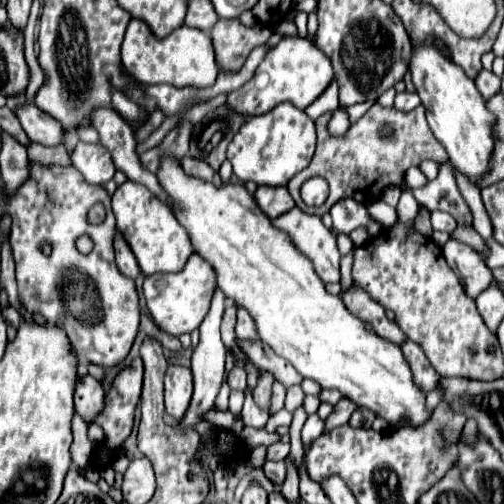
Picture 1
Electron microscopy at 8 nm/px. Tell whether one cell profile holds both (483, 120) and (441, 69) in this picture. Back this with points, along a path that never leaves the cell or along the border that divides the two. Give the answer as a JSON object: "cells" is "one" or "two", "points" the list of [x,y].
{"cells":"one","points":[[453,99]]}

